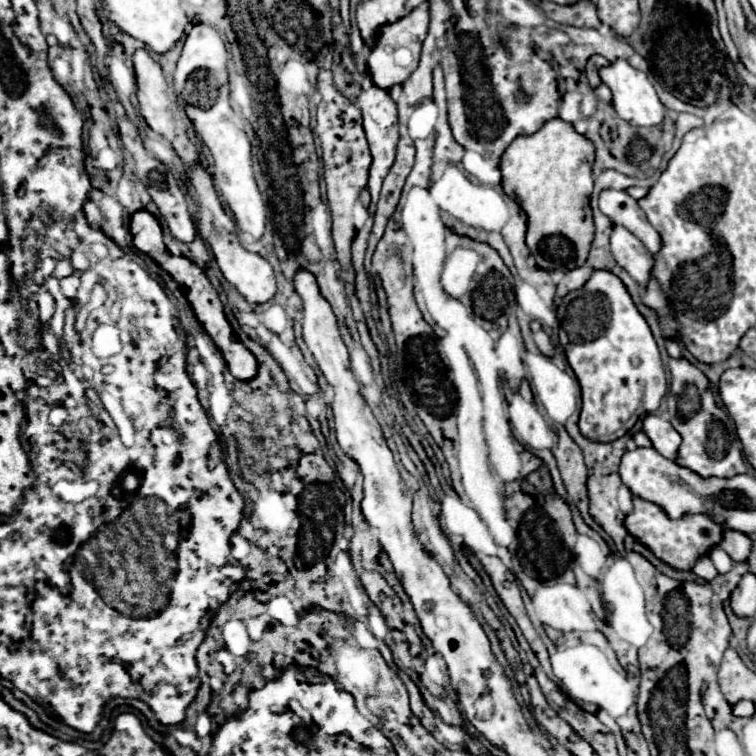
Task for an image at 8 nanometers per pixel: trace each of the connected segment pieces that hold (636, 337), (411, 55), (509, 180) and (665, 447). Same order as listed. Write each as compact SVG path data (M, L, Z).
M594 271L590 281L582 289L568 293L558 307L558 319L564 331L560 343L582 389L582 411L578 421L580 431L592 441L612 442L625 435L640 415L648 413L648 407L658 407L658 401L662 399L662 385L666 385L666 373L652 331L632 303L624 283L612 273L606 275L606 271Z
M420 5L412 13L402 17L400 21L382 27L382 37L378 39L376 47L372 49L368 57L368 73L376 87L390 91L394 85L404 83L416 71L418 61L420 61L422 41L426 39L426 31L428 31L428 7L426 5Z
M562 119L548 121L534 135L520 135L500 157L502 187L528 217L526 247L544 271L576 269L586 263L594 239L590 209L594 145Z
M646 415L644 417L642 431L648 435L652 447L666 459L674 459L676 451L680 447L680 435L674 431L670 421L658 417L658 415Z

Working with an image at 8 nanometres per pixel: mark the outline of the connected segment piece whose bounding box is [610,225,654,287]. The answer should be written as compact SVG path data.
M614 225L614 231L610 235L610 247L616 263L624 267L630 277L634 277L644 287L650 279L650 269L654 265L654 259L650 251L646 251L644 243L636 239L630 231L626 231L626 227Z

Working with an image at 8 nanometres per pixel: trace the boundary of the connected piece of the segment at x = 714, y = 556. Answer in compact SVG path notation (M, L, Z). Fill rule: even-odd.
M716 545L716 547L710 551L710 559L712 559L712 563L716 565L718 573L726 573L726 571L730 571L730 567L734 567L732 559L726 555L726 551L722 551L720 545Z

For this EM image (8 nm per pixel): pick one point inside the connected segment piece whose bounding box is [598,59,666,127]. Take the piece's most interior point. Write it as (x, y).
(634, 99)

